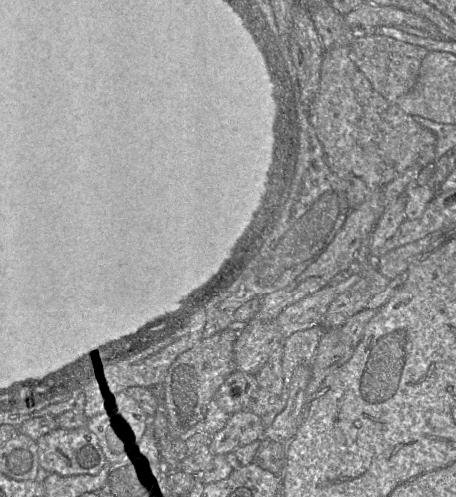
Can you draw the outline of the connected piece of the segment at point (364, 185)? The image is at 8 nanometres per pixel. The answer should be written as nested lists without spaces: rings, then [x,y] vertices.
[[[342,46],[331,50],[326,50],[323,58],[322,69],[320,74],[320,88],[318,93],[310,106],[310,121],[320,142],[323,145],[326,161],[332,171],[336,173],[340,178],[344,179],[348,183],[348,201],[351,210],[360,206],[373,192],[382,189],[385,185],[390,183],[392,180],[402,175],[408,168],[412,166],[425,167],[435,160],[435,149],[437,143],[437,137],[435,133],[426,127],[416,122],[413,116],[404,112],[394,102],[390,102],[385,99],[380,93],[378,93],[366,78],[366,76],[359,70],[352,56],[352,48],[349,46]]]

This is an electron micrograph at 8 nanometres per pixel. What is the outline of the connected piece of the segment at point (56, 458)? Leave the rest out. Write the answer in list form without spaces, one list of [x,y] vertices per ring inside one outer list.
[[[87,427],[56,428],[38,438],[36,443],[40,467],[48,473],[57,473],[62,476],[95,475],[108,463],[97,437]]]

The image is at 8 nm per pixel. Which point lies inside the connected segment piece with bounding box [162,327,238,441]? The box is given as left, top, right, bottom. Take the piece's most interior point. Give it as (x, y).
(192, 381)

